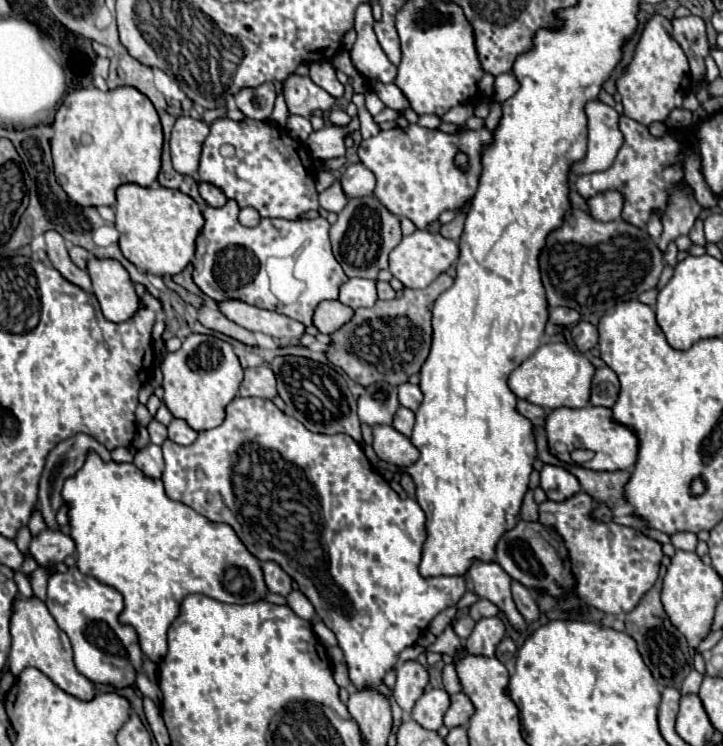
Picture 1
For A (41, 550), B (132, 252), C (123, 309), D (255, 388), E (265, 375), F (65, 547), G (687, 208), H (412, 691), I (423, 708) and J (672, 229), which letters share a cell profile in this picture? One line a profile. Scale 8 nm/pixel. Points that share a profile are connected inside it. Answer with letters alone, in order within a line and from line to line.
A F
B
C
D E
G J
H
I

